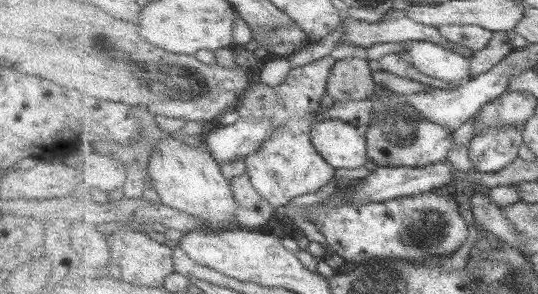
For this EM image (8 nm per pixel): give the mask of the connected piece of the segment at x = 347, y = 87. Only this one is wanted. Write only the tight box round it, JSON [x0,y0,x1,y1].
[328,57,377,102]

